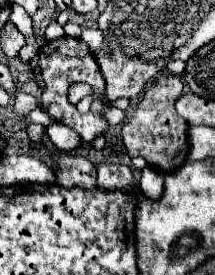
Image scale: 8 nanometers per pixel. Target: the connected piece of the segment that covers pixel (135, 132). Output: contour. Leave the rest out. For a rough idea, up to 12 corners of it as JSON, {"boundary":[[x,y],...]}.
{"boundary":[[179,76],[143,94],[121,130],[131,158],[173,172],[189,156]]}

